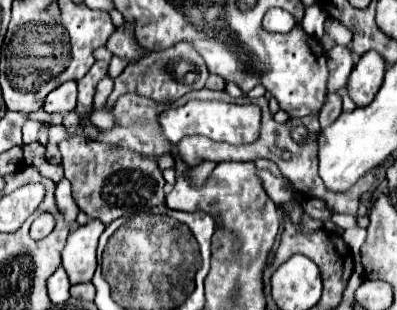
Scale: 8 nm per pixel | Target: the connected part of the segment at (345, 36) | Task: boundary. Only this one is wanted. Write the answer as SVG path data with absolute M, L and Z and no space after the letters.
M330 19L326 21L326 31L330 33L330 37L338 43L338 45L350 45L352 43L352 31L348 27L344 27L342 23Z

